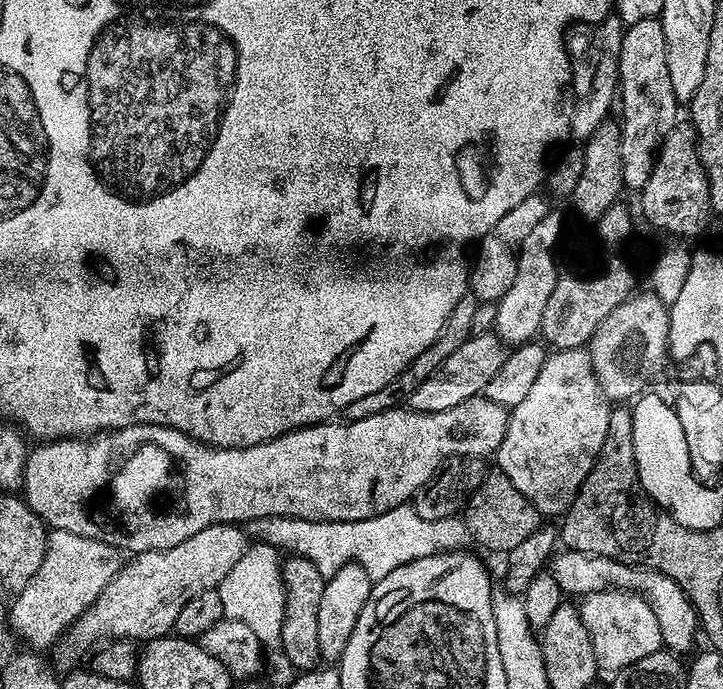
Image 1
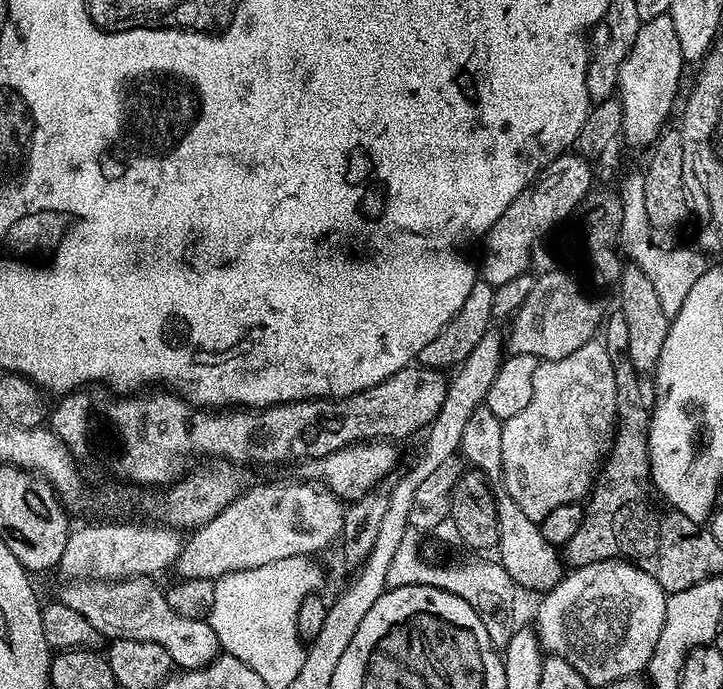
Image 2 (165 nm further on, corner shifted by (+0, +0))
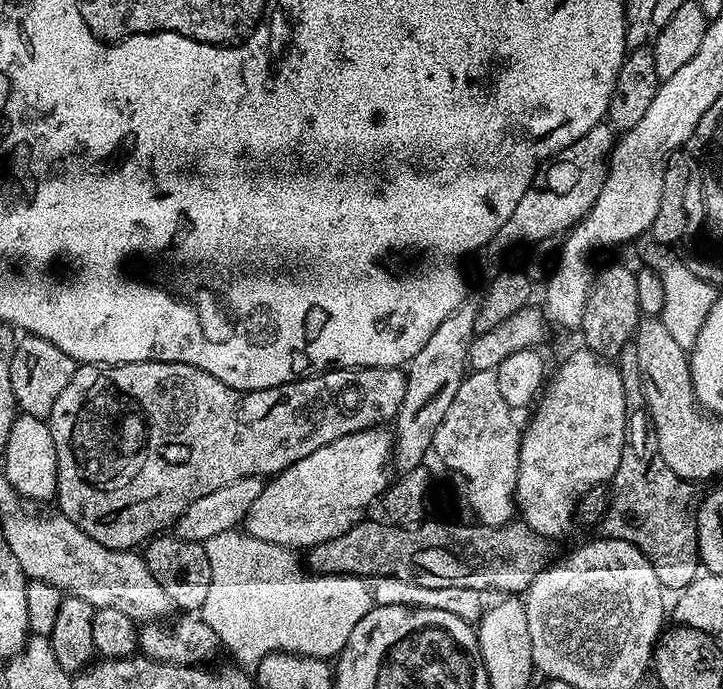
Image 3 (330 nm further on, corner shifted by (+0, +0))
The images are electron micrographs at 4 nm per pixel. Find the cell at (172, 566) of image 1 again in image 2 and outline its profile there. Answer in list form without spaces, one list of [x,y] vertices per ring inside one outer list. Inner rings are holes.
[[[260,484],[241,491],[226,510],[183,541],[174,565],[179,579],[206,578],[217,581],[231,572],[270,566],[282,558],[311,557],[344,530],[345,505],[340,497],[322,484]]]

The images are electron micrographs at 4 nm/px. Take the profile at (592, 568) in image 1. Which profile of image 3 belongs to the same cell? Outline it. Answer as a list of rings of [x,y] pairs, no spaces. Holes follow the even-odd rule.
[[[469,371],[432,439],[432,452],[449,468],[447,471],[466,478],[472,516],[492,528],[513,523],[515,516],[512,515],[518,512],[516,483],[522,428],[512,416],[515,416],[514,409],[506,406],[506,398],[502,398],[498,390],[495,371]]]

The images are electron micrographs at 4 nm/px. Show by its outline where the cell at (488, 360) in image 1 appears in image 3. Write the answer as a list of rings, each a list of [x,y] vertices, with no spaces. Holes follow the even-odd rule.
[[[147,360],[133,364],[114,364],[97,366],[82,364],[77,367],[74,378],[70,378],[70,386],[62,390],[58,402],[54,402],[54,410],[46,417],[48,429],[54,438],[54,450],[58,462],[58,482],[56,483],[55,503],[60,503],[59,515],[65,520],[74,522],[78,530],[82,530],[107,548],[121,550],[136,550],[157,534],[171,529],[198,498],[211,494],[213,490],[222,490],[222,486],[230,486],[230,482],[238,482],[247,476],[273,478],[282,470],[294,466],[306,454],[314,454],[314,450],[322,450],[330,442],[338,442],[338,438],[346,438],[355,432],[370,432],[395,421],[402,400],[406,398],[406,382],[408,381],[404,368],[334,368],[319,376],[307,376],[305,380],[295,380],[282,386],[274,386],[257,392],[239,392],[226,382],[218,382],[214,374],[206,374],[206,370],[198,370],[198,366],[190,366],[182,362],[162,362]]]

